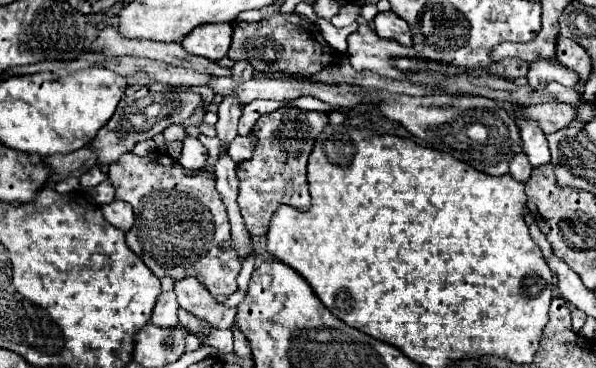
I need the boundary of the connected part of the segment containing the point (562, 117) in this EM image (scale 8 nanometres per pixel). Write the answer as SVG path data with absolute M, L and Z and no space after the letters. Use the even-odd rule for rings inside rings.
M560 102L532 104L530 108L526 108L526 114L528 114L528 118L532 118L540 124L544 134L556 132L556 130L568 126L576 118L576 110L572 106L560 104Z

